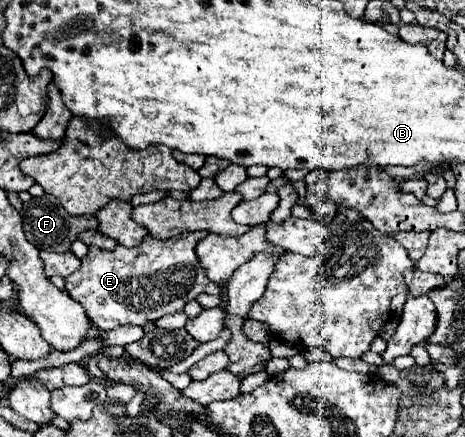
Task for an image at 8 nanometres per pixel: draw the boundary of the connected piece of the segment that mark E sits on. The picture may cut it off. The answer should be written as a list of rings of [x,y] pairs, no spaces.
[[[186,232],[184,236],[180,234],[162,242],[146,236],[134,248],[116,246],[112,252],[90,248],[88,256],[82,258],[80,270],[64,278],[66,292],[84,306],[92,326],[100,332],[114,330],[122,324],[144,326],[164,314],[182,312],[184,304],[198,294],[222,294],[222,286],[208,280],[194,254],[198,240],[206,234],[208,232]]]

